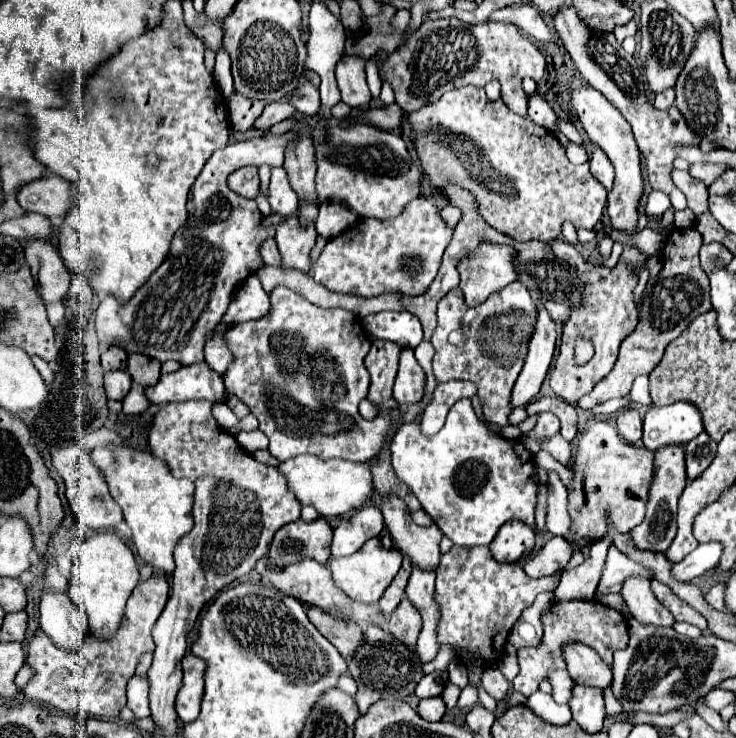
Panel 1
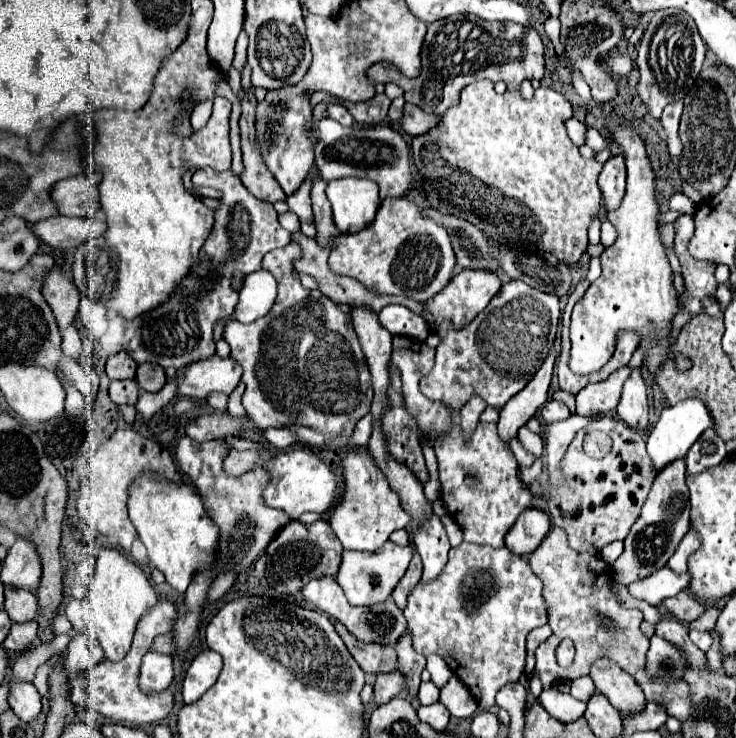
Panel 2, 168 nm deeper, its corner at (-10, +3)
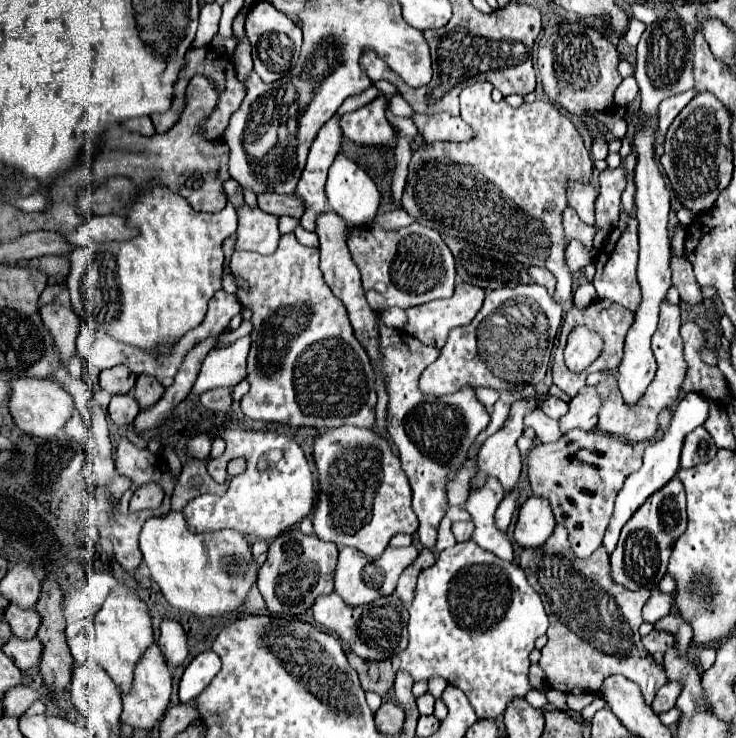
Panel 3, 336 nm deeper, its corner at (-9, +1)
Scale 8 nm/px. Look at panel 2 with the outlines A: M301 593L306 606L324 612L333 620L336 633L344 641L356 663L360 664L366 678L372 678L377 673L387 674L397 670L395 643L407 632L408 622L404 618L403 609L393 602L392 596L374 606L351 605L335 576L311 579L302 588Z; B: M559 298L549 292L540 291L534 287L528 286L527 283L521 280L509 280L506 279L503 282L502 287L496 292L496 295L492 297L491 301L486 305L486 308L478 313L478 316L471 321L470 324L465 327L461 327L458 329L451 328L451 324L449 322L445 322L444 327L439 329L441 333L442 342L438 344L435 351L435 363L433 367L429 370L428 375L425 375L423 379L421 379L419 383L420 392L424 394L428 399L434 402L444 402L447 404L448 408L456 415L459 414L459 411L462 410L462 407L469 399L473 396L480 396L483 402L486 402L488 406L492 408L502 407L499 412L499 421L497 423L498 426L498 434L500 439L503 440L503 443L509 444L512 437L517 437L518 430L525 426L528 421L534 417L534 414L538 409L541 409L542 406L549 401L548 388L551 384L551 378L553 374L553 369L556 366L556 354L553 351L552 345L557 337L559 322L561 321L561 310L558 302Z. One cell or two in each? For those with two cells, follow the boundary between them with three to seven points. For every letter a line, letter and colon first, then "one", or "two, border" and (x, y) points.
A: two, border (334, 623), (339, 621), (363, 642), (378, 642), (383, 645), (394, 646)
B: two, border (552, 351), (543, 360), (542, 364), (523, 388), (501, 406)

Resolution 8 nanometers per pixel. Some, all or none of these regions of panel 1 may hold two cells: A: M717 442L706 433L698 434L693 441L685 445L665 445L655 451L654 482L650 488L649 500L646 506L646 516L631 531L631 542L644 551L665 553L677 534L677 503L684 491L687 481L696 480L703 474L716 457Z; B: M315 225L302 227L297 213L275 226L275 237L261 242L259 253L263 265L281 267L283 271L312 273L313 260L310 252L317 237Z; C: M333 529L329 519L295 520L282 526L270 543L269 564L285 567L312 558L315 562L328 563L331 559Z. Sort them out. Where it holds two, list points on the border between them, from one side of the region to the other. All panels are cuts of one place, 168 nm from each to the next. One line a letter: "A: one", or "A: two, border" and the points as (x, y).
A: two, border (685, 445), (684, 464), (687, 480)
B: two, border (275, 237), (275, 244), (280, 256), (280, 265)
C: one

